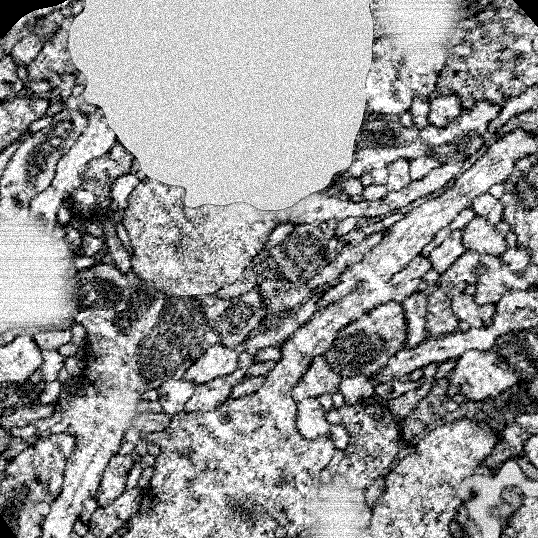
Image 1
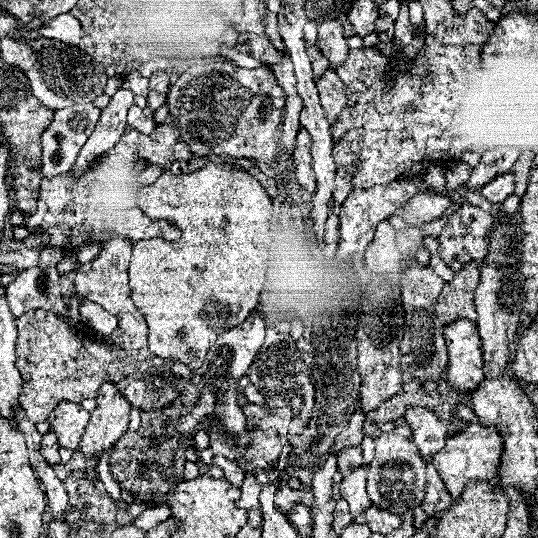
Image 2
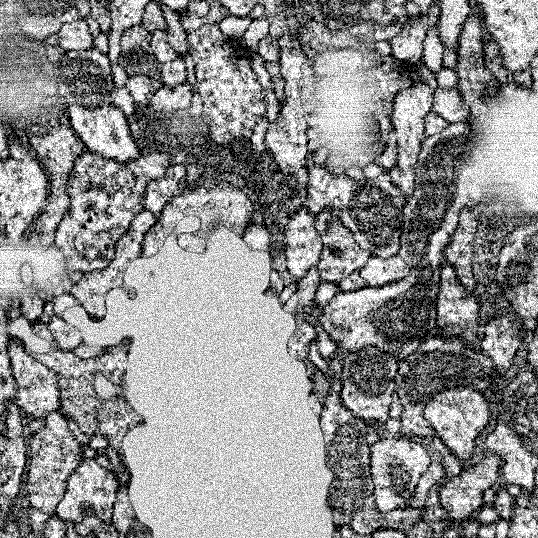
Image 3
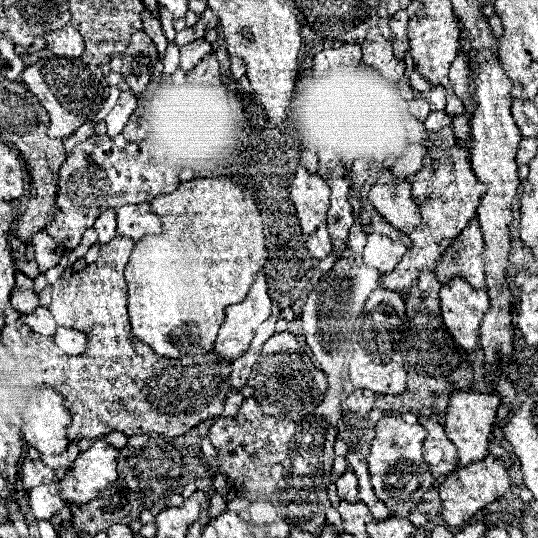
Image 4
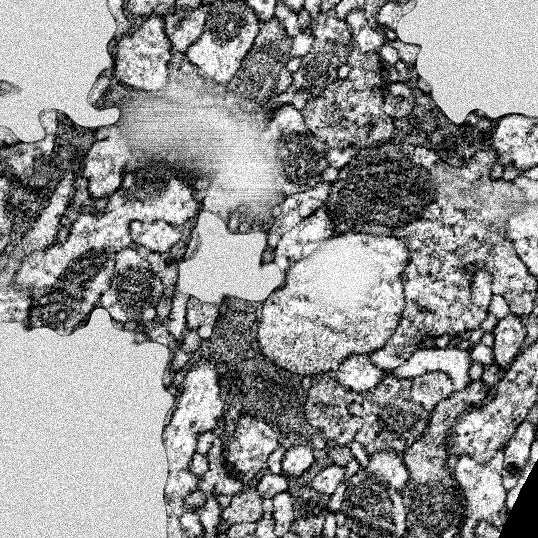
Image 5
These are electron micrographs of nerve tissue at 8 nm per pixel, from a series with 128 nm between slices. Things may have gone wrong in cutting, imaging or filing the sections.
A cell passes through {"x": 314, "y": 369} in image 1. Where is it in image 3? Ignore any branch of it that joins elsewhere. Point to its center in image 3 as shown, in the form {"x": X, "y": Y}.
{"x": 377, "y": 272}

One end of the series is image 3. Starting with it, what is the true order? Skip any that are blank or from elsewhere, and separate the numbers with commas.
3, 5, 4, 2, 1

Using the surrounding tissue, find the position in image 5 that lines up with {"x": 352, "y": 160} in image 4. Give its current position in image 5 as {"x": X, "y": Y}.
{"x": 147, "y": 335}

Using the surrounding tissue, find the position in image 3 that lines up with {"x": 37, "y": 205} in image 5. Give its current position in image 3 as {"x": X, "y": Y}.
{"x": 498, "y": 248}

